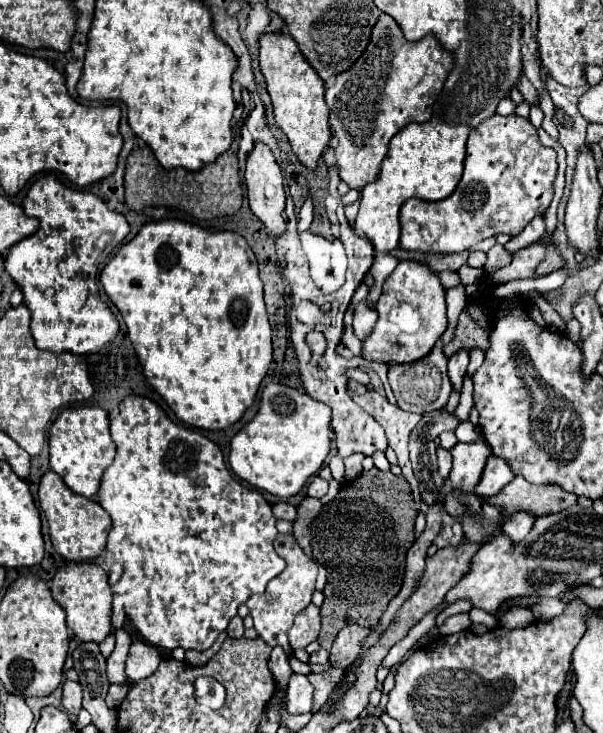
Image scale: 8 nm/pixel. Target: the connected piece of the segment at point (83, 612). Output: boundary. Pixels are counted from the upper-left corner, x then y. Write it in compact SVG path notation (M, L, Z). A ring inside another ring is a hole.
M67 563L51 579L53 599L67 613L67 627L81 641L101 643L111 633L111 599L107 573L97 563Z

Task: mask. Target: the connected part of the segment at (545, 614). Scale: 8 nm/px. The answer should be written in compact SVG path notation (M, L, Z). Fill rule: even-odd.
M559 597L542 598L537 605L531 607L533 615L537 621L549 621L549 619L561 615L563 609L565 609L565 603L561 603Z

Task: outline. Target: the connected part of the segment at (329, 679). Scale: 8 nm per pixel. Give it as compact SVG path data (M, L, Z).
M331 667L331 669L325 671L325 673L311 673L311 675L309 675L309 681L311 681L311 685L315 687L315 695L313 695L313 711L311 711L311 713L317 713L317 711L327 703L329 693L337 687L337 683L341 681L343 673L345 673L343 669Z

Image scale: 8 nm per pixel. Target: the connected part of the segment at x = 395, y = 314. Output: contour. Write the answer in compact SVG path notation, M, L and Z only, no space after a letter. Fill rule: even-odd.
M401 261L395 271L385 279L383 293L375 305L379 315L371 335L363 339L361 357L387 365L417 361L433 349L437 339L447 329L447 309L443 285L437 273L417 261Z

